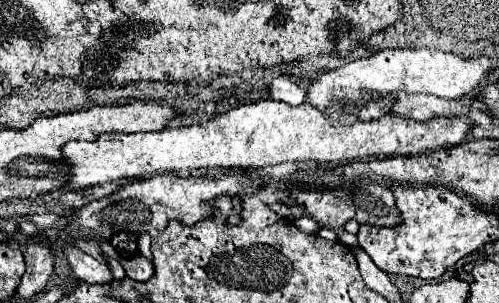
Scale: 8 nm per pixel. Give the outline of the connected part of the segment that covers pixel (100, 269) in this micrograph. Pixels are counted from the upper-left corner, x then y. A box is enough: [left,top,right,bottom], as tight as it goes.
[67,248,113,284]

